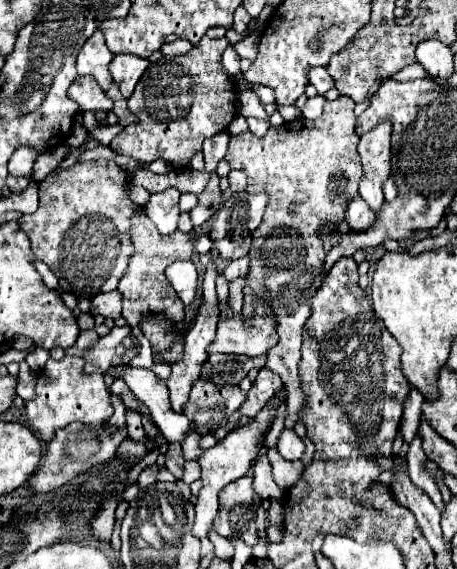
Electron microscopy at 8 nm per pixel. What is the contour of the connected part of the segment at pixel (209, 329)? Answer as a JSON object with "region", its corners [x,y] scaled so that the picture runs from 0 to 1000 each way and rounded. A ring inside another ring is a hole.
{"region":[[[470,436],[462,439],[466,446],[466,457],[462,464],[453,467],[453,478],[449,478],[449,492],[444,492],[444,534],[435,541],[435,552],[431,552],[431,562],[427,569],[414,576],[414,583],[405,587],[405,615],[400,615],[400,626],[396,633],[379,636],[374,640],[374,661],[365,664],[365,678],[370,678],[370,689],[374,689],[374,717],[379,724],[396,728],[400,724],[400,710],[414,703],[414,689],[427,675],[427,668],[435,668],[440,661],[440,643],[444,636],[453,633],[453,608],[462,605],[462,598],[470,594],[470,576],[475,576],[475,559],[479,559],[479,541],[475,541],[475,517],[470,517],[470,489],[475,489],[475,471],[470,471],[470,457],[479,453]]]}

